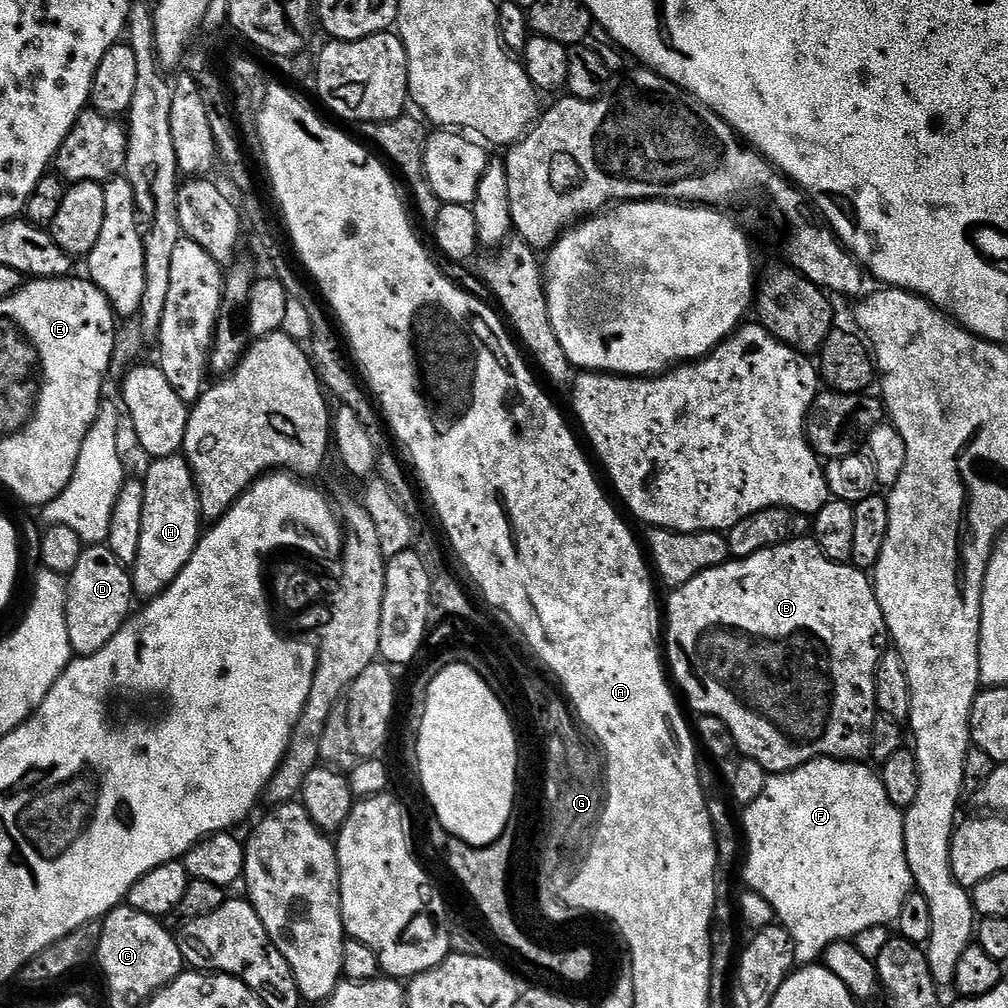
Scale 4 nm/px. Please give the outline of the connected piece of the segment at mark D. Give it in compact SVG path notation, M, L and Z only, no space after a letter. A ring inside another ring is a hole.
M103 543L85 547L82 558L78 558L78 566L74 566L71 576L67 577L66 587L68 589L68 605L62 617L62 623L68 627L67 647L76 651L77 657L89 656L106 646L114 634L128 621L130 613L133 611L132 600L134 593L132 590L132 578L129 569L120 563L111 550Z

